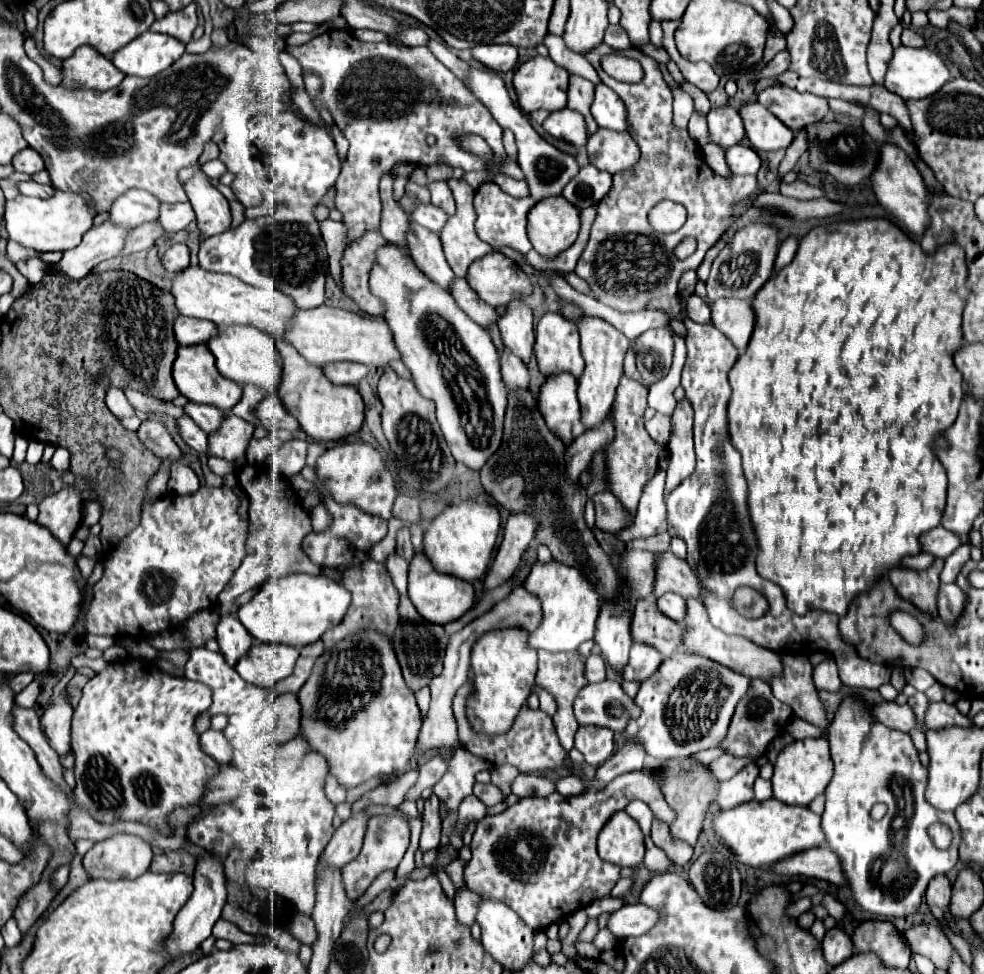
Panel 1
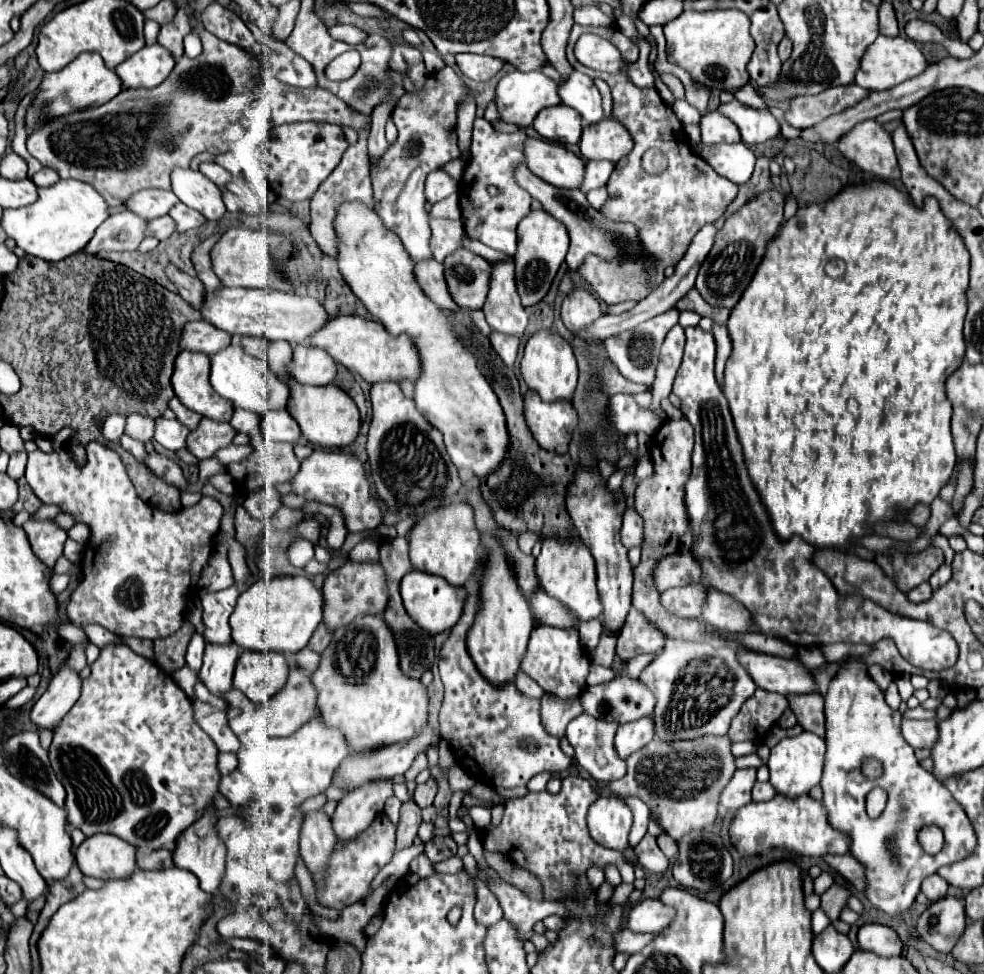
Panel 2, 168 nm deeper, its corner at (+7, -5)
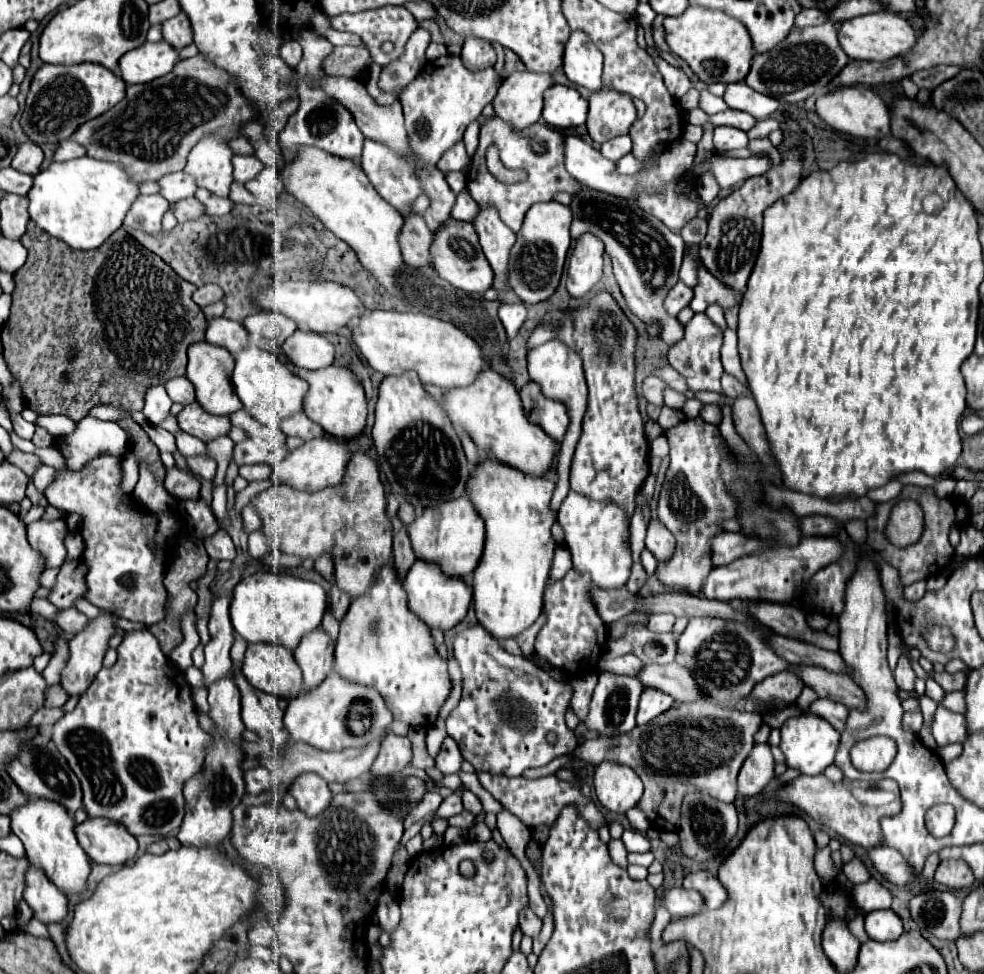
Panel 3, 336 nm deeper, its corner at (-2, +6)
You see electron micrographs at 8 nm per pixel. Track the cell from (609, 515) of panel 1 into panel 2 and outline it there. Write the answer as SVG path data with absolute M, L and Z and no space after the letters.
M633 507L625 509L623 513L623 525L621 525L621 543L629 547L639 547L641 545L641 533L643 533L643 521L637 515Z

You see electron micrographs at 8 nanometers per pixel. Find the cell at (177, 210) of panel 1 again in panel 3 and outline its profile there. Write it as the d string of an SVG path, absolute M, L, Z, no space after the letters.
M200 188L196 192L196 198L206 206L206 214L208 216L226 216L232 208L234 208L234 202L230 198L222 198L222 196L216 196L212 194L210 190L206 188Z

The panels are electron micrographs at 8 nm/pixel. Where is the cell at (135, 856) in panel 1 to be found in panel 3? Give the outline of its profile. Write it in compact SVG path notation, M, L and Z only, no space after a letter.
M88 818L88 820L84 820L82 824L76 826L76 836L78 836L80 846L88 854L88 858L92 862L98 862L98 864L118 864L118 866L122 866L128 860L132 860L138 852L138 842L126 830L126 826L122 826L118 822L110 822L108 818Z

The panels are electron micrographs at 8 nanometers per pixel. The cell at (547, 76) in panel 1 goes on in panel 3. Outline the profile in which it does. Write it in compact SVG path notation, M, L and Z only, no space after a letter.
M528 70L510 74L492 100L494 116L512 124L516 130L536 124L542 114L542 94L550 84L554 84L550 74Z

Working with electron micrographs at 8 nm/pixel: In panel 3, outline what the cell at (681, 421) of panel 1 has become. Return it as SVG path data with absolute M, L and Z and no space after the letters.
M690 418L666 432L670 444L670 468L660 492L658 518L676 536L678 552L670 562L660 562L656 576L662 584L698 594L706 576L714 568L710 540L724 532L720 522L736 516L736 502L728 494L720 476L720 462L730 454L722 442L720 430L702 418Z

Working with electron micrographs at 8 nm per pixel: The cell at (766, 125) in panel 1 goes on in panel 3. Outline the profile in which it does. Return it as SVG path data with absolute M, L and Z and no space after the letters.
M744 82L728 84L726 92L724 92L724 102L728 104L728 108L752 114L756 120L770 118L778 110L778 106L780 106L774 98L758 94L756 90L752 90Z

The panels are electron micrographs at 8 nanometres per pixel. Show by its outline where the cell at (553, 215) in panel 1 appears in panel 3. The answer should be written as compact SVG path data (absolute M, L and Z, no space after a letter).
M540 202L526 212L522 228L516 232L516 242L510 248L510 264L506 276L512 292L522 302L526 304L544 302L558 288L564 268L564 258L572 240L570 222L572 222L570 208L560 202Z

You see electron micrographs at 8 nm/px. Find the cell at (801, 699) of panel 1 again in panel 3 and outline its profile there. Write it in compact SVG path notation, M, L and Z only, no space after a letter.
M818 698L816 702L810 704L810 712L812 714L818 714L822 718L826 718L828 722L832 722L832 726L842 732L846 728L846 718L848 718L848 708L838 704L838 702L832 702L832 700L824 700L824 698Z

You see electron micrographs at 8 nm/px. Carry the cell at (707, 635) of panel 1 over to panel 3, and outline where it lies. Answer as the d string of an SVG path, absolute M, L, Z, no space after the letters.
M792 666L792 668L798 670L804 684L814 688L820 698L830 698L834 702L844 704L846 708L866 710L866 694L856 682L850 682L850 676L832 674L816 666Z

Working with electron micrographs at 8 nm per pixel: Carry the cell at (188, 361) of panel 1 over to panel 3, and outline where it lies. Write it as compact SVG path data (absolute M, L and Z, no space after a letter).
M198 342L194 346L190 346L188 350L188 368L186 368L186 378L194 384L196 390L196 400L200 402L200 406L210 412L210 414L218 414L218 416L230 416L232 412L242 408L240 398L234 392L234 386L230 382L232 378L232 370L234 370L234 358L226 348L208 344L208 342Z

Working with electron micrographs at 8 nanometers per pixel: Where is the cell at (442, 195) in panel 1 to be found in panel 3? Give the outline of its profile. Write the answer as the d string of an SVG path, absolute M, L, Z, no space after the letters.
M456 142L450 150L446 150L446 154L442 154L442 158L438 160L438 168L442 172L446 170L462 170L462 166L468 162L468 156L466 156L466 150L464 150L464 142Z

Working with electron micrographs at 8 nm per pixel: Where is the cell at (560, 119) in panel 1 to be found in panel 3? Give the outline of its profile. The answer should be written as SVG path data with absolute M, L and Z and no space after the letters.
M552 84L544 92L542 118L554 128L578 128L586 122L588 102L576 88L564 84Z

